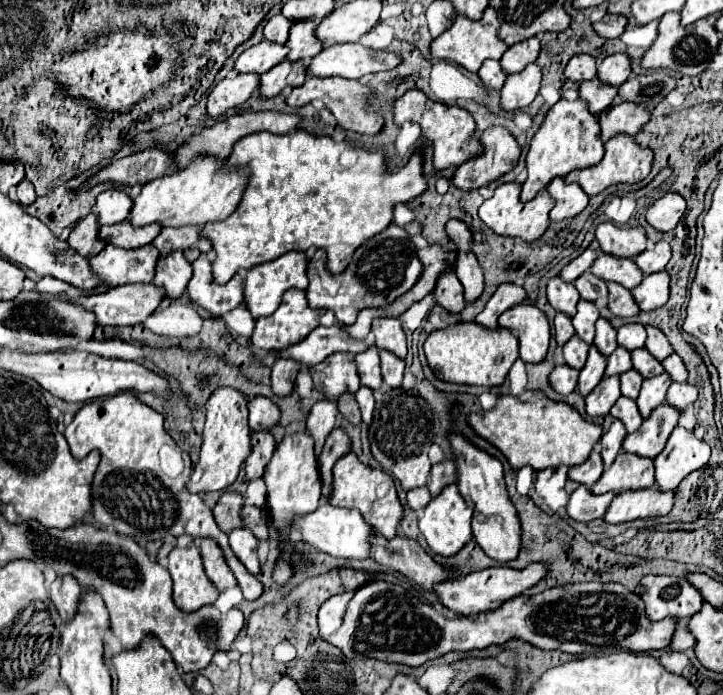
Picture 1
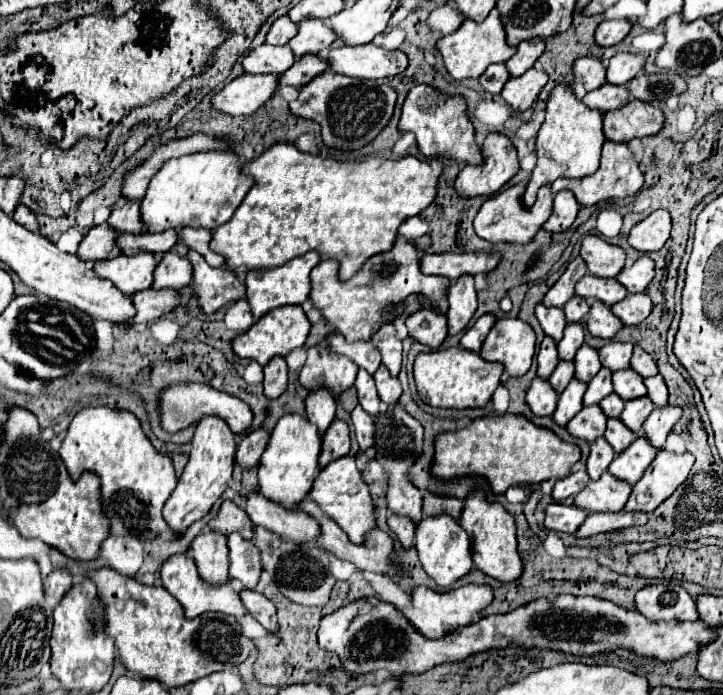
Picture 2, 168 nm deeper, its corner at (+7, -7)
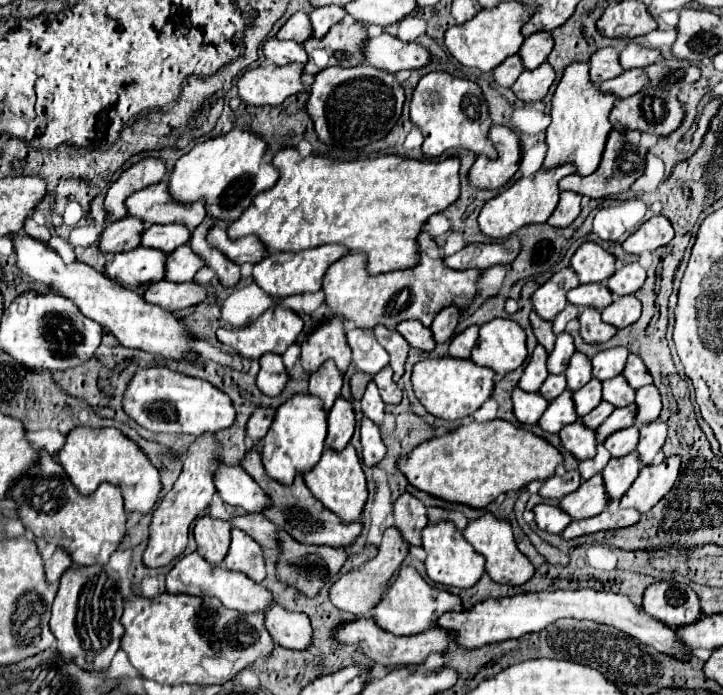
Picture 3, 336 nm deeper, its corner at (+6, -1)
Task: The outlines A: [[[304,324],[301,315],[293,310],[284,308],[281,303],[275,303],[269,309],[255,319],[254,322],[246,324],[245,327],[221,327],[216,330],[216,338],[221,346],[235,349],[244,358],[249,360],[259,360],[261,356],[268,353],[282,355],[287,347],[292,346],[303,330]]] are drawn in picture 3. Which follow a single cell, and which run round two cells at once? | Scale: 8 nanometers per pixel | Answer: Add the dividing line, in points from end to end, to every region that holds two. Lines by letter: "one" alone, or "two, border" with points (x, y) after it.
A: one

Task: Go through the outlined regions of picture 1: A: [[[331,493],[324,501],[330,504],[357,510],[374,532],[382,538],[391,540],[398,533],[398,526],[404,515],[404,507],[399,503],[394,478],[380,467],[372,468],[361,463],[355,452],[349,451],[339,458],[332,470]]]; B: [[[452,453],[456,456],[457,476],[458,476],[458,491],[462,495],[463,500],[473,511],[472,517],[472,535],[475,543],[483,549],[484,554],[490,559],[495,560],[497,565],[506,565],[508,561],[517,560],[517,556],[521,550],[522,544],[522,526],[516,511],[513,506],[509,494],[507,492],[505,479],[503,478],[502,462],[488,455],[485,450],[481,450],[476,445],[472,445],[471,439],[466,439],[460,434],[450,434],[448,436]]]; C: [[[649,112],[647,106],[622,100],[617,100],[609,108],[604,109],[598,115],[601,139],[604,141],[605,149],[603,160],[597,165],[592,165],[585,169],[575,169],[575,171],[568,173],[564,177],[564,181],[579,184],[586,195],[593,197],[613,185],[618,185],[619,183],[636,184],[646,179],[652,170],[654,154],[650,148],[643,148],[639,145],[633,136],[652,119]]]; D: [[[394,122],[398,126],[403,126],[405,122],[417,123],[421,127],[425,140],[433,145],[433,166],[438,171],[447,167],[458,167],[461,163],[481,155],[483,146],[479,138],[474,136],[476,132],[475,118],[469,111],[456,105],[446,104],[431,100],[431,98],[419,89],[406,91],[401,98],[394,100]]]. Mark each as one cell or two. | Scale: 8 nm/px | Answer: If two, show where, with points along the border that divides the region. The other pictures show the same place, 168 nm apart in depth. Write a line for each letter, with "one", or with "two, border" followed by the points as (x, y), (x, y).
A: one
B: one
C: two, border (632, 136), (623, 133), (614, 134), (604, 142)
D: one

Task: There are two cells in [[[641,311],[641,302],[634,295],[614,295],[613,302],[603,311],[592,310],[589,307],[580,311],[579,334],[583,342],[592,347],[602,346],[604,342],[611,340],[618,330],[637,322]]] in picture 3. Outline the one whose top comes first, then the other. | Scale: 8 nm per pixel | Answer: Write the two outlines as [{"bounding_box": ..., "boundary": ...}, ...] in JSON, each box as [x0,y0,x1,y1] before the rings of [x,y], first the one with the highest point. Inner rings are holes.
[{"bounding_box":[601,295,641,330],"boundary":[[[614,295],[613,302],[601,311],[601,320],[621,330],[637,322],[641,317],[641,311],[641,302],[634,295],[625,297]]]},{"bounding_box":[579,308,617,347],"boundary":[[[585,308],[580,311],[579,318],[579,334],[583,338],[583,342],[592,345],[592,347],[602,346],[604,342],[611,340],[617,329],[601,320],[601,311]]]}]

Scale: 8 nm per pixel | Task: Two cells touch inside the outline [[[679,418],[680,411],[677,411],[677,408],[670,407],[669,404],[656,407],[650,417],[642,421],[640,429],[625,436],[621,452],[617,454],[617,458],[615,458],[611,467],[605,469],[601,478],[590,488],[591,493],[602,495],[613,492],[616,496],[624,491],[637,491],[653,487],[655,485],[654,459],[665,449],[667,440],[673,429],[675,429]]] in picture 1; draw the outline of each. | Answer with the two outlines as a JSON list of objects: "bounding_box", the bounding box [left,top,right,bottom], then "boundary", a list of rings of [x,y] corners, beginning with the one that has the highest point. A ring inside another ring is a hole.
[{"bounding_box":[621,404,679,460],"boundary":[[[669,404],[659,405],[649,418],[642,421],[640,429],[625,436],[621,451],[654,460],[665,449],[679,418],[677,408]]]},{"bounding_box":[590,451,655,496],"boundary":[[[621,451],[590,491],[595,495],[613,492],[616,496],[624,491],[647,489],[655,485],[654,471],[654,460]]]}]

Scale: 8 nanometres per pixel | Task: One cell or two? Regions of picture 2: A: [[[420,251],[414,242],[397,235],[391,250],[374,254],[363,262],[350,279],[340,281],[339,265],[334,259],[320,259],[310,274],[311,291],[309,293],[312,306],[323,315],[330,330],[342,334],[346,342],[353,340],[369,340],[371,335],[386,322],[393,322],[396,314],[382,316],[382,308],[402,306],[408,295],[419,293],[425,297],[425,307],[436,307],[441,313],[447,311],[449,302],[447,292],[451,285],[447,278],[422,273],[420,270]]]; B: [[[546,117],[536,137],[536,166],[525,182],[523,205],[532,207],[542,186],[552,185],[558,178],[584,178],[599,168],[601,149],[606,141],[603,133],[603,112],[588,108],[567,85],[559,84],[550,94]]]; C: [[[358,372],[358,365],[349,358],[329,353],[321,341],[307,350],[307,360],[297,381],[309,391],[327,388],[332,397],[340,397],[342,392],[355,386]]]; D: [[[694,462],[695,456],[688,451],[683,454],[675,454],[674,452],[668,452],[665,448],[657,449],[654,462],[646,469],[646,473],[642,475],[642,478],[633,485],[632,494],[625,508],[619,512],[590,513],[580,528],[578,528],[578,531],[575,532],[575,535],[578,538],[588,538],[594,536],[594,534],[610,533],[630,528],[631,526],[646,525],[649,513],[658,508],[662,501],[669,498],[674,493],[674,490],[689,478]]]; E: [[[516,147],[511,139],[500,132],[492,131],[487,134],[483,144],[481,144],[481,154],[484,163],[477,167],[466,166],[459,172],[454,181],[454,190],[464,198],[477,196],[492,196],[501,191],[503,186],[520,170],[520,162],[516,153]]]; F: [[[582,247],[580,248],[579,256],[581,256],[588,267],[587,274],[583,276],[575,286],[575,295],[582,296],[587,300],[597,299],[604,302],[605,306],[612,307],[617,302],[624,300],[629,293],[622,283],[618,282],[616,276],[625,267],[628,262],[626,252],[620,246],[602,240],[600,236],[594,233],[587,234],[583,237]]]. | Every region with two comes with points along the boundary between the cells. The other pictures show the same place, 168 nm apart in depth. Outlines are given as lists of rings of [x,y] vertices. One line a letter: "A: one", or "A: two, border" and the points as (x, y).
A: one
B: one
C: one
D: two, border (623, 510), (640, 510), (648, 513)
E: one
F: two, border (587, 273), (601, 277), (615, 277)

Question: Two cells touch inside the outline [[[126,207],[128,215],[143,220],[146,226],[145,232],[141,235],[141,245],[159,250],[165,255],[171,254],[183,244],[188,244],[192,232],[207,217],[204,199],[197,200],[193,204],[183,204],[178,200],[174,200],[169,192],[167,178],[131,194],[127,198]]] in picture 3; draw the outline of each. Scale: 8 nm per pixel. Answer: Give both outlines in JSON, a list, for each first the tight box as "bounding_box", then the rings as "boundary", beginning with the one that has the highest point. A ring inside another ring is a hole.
[{"bounding_box":[126,178,207,234],"boundary":[[[167,178],[131,194],[127,198],[126,207],[128,215],[143,220],[146,227],[152,224],[183,222],[191,234],[207,217],[204,199],[193,204],[183,204],[174,200],[169,192]]]},{"bounding_box":[141,222,191,254],"boundary":[[[183,222],[171,224],[152,224],[141,235],[141,245],[154,248],[166,254],[171,254],[177,248],[188,244],[191,233]]]}]

